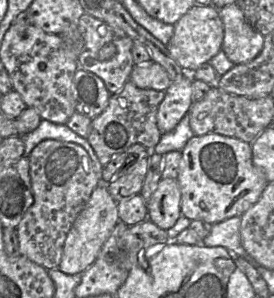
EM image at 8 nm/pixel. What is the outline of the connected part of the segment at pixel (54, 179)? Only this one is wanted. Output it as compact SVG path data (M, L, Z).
M43 140L28 159L34 202L16 227L20 253L47 270L56 269L67 234L101 181L86 150L73 142Z

